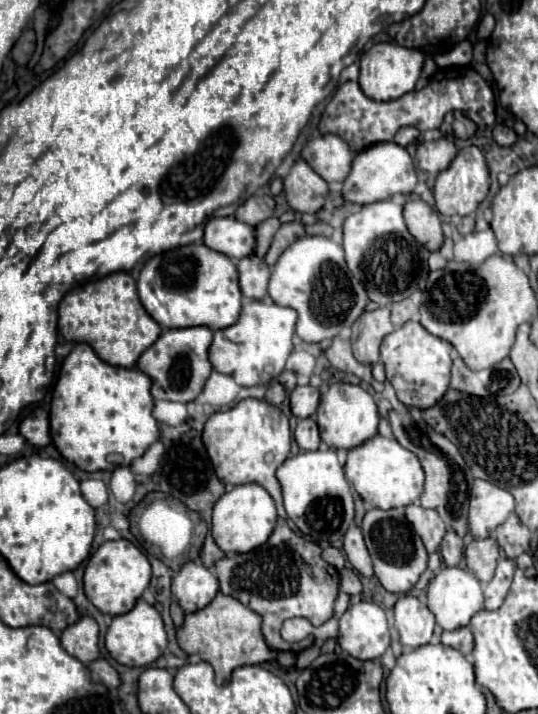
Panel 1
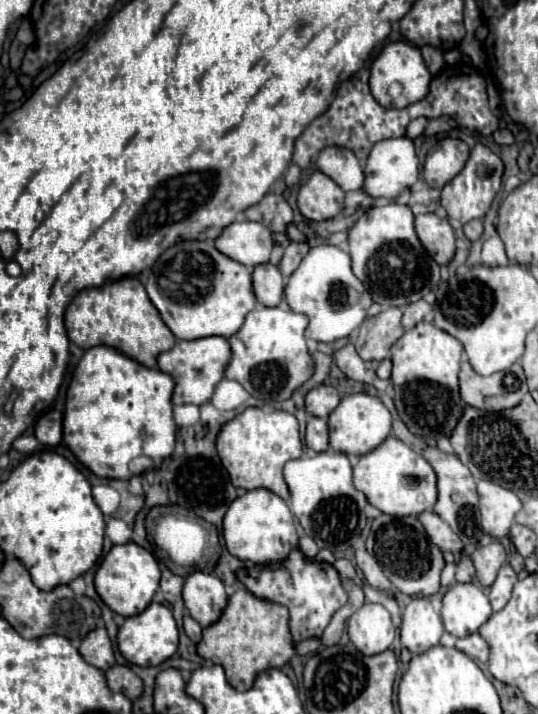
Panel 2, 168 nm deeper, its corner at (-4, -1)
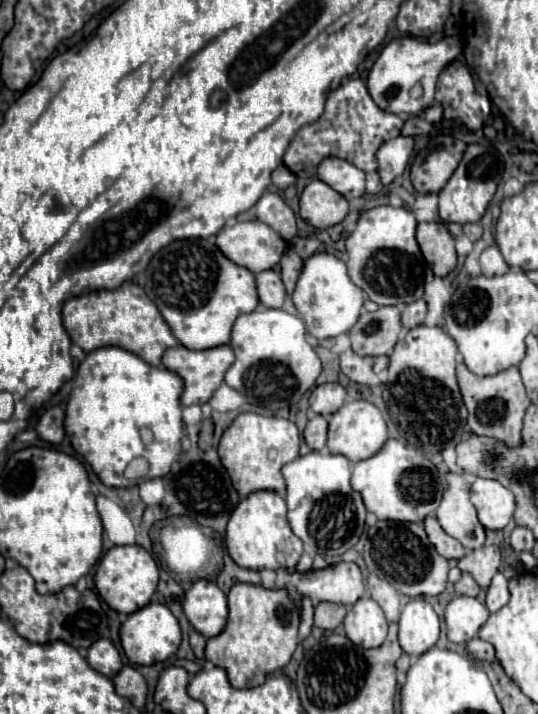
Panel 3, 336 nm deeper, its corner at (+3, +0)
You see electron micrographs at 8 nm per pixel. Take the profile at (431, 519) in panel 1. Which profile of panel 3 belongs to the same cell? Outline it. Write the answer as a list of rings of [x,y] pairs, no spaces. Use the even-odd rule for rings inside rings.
[[[430,514],[426,520],[424,520],[424,530],[426,530],[426,534],[428,534],[428,540],[434,544],[434,548],[438,550],[438,554],[440,556],[444,556],[444,558],[462,558],[464,556],[464,546],[456,540],[456,538],[452,538],[450,534],[446,534],[444,530],[442,530],[442,526],[438,524],[438,520]]]

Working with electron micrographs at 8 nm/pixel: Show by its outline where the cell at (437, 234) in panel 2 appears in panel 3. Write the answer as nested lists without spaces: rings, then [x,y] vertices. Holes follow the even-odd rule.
[[[420,222],[416,228],[416,240],[424,254],[424,260],[436,276],[446,276],[450,270],[454,270],[454,238],[444,222]]]

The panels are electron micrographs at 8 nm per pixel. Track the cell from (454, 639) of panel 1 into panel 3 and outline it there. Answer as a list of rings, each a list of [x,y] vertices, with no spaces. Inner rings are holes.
[[[472,638],[466,644],[466,650],[476,658],[476,660],[486,660],[486,662],[494,662],[494,646],[490,642],[484,642],[480,638]]]

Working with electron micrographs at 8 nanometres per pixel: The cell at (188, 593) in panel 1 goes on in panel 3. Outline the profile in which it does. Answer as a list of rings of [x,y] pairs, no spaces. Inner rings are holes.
[[[196,580],[188,586],[184,596],[184,614],[188,622],[206,638],[222,632],[228,608],[226,594],[208,580]]]

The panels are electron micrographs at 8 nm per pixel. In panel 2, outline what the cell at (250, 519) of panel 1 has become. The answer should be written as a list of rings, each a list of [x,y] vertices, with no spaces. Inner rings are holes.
[[[267,489],[247,491],[231,503],[223,519],[223,537],[233,557],[241,561],[251,561],[255,565],[281,563],[287,559],[291,549],[299,547],[299,527],[293,513],[279,495]]]

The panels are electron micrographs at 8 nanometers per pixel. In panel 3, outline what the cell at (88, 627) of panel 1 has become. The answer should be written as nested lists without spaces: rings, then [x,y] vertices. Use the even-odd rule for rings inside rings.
[[[108,638],[96,640],[96,644],[92,644],[92,648],[88,648],[86,660],[88,660],[88,664],[92,664],[92,668],[96,668],[96,672],[100,672],[104,676],[114,676],[122,668],[120,654]]]

